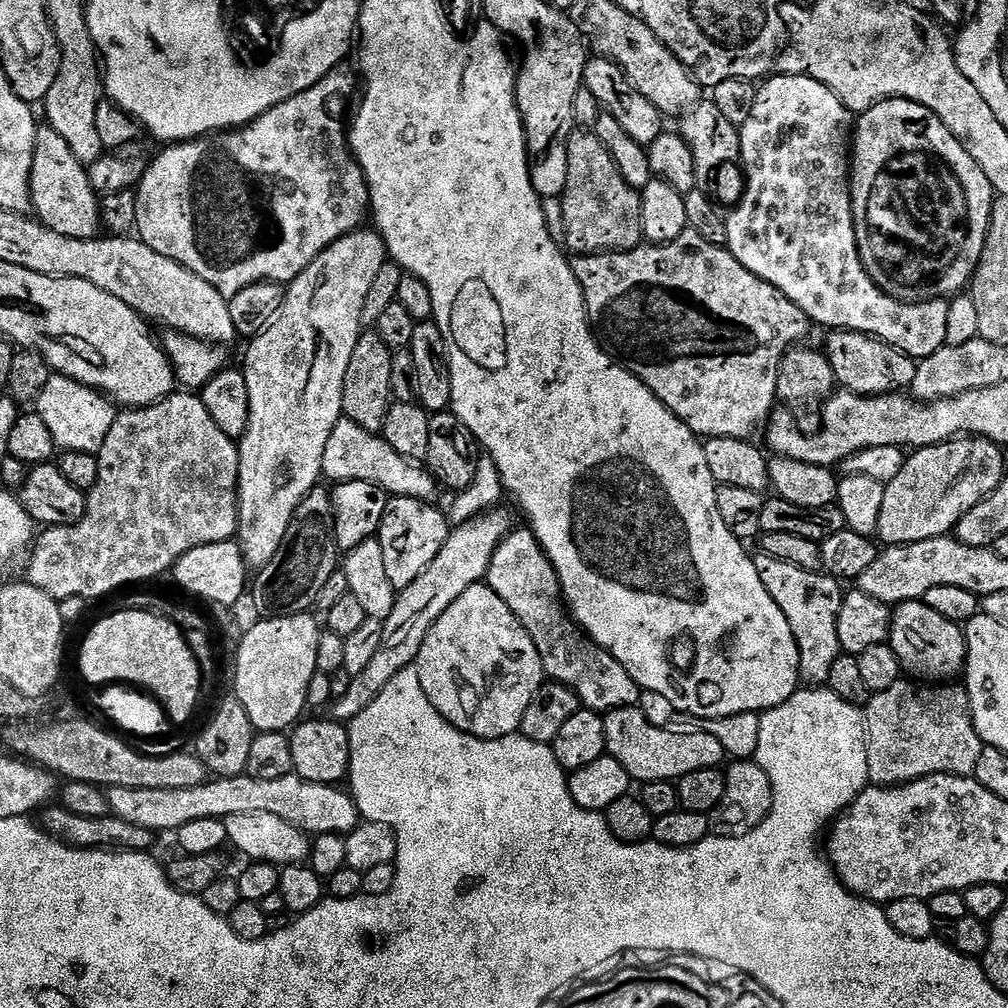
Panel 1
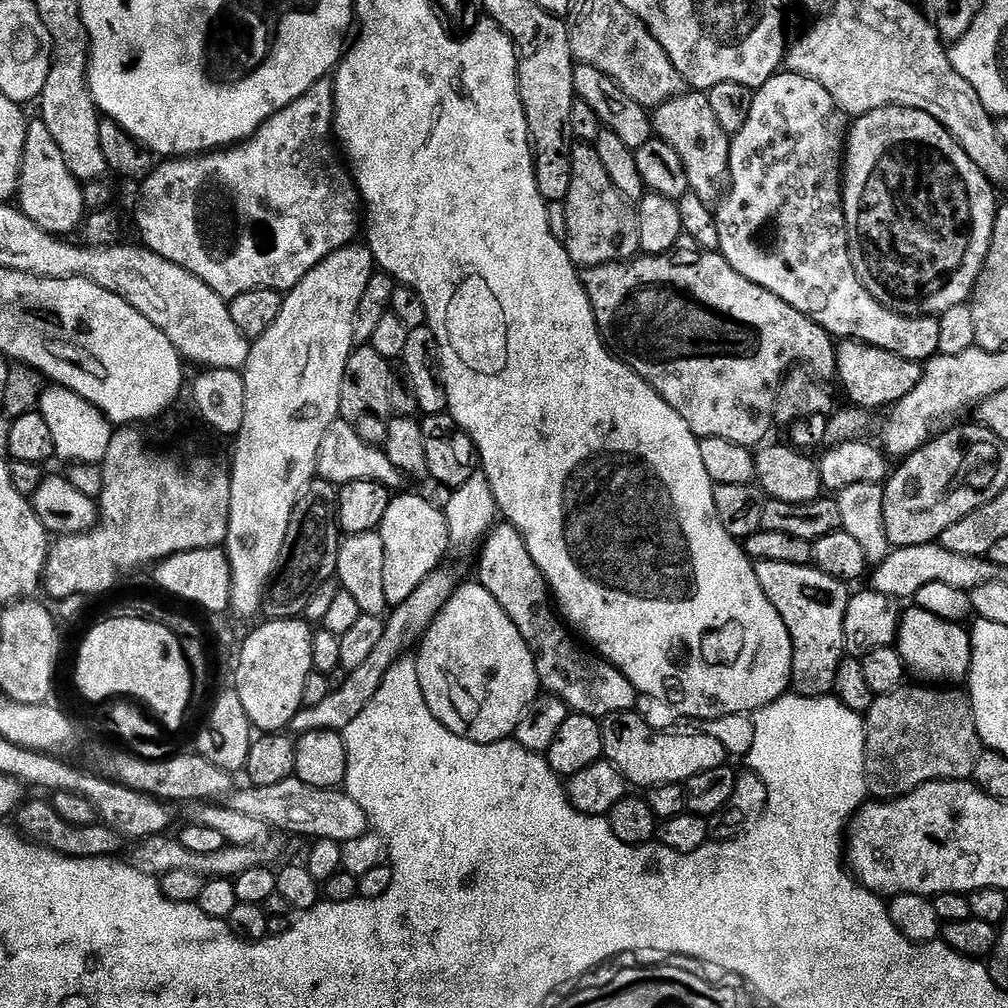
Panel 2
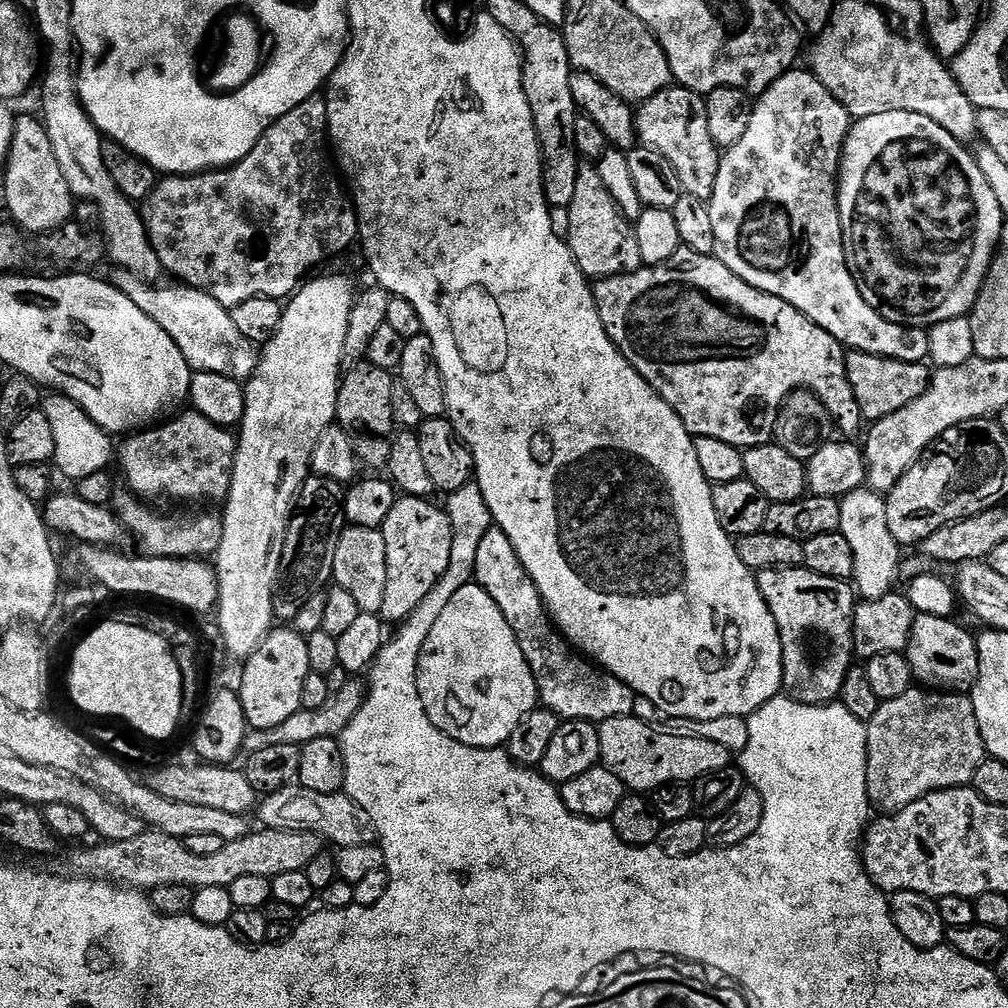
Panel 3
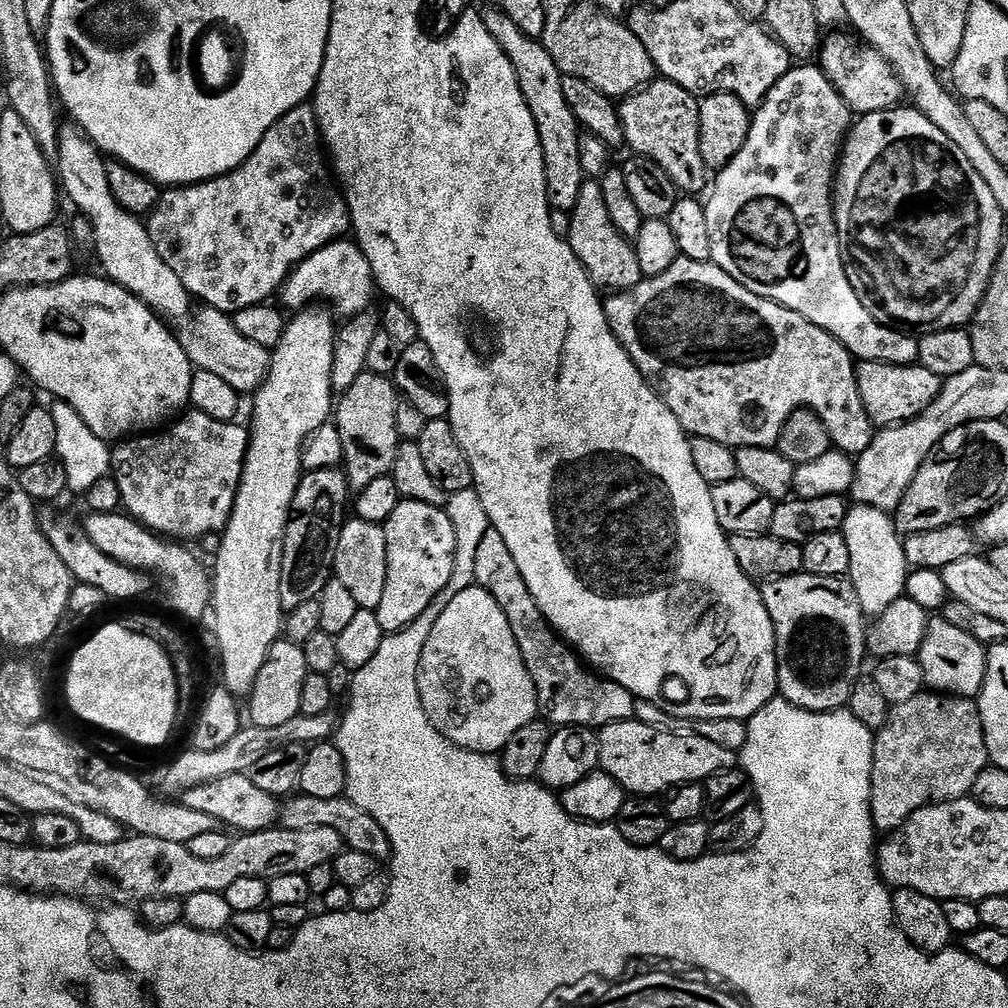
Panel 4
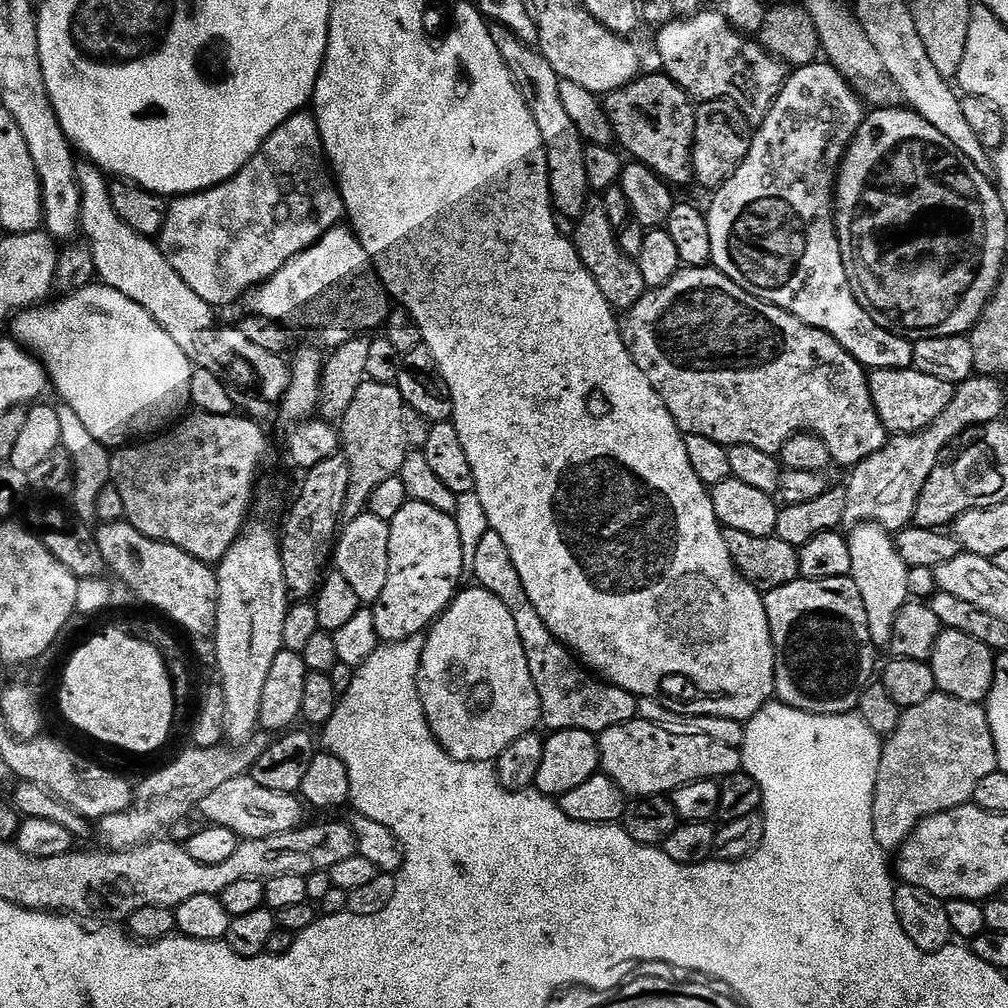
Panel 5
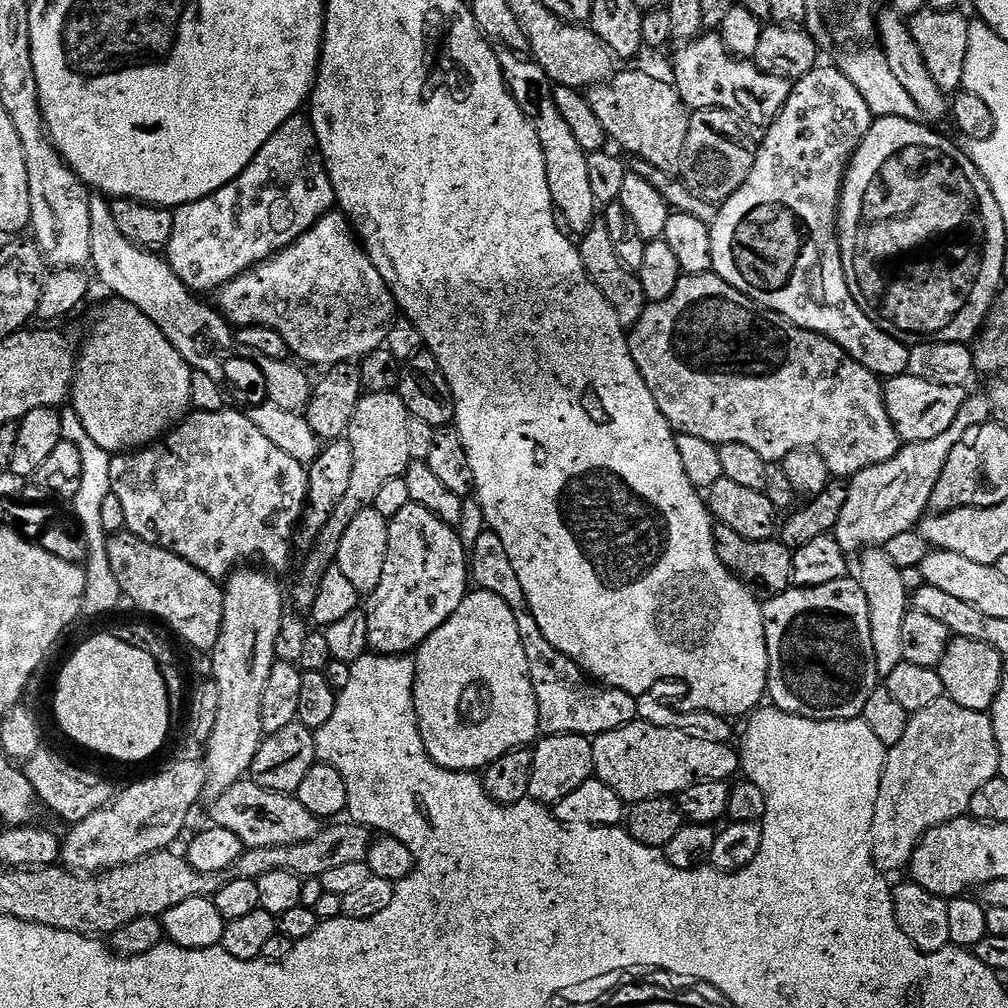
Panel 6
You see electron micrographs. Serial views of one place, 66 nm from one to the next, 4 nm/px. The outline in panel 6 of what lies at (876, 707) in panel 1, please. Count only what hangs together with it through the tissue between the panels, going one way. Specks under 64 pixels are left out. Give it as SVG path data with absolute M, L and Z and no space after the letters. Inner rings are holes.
M945 698L926 706L926 710L911 713L906 734L902 734L901 740L893 748L887 749L884 757L882 782L878 786L878 802L874 806L872 827L872 857L877 870L893 874L903 864L905 867L911 861L925 832L965 815L974 793L998 775L1000 751L988 712L966 710L966 706L958 706L958 702Z

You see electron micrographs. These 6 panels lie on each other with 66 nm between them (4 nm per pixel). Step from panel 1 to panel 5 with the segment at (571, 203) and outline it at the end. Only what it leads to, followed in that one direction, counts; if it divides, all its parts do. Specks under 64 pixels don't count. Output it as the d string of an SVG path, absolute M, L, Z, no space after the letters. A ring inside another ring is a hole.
M589 203L575 223L576 253L582 262L582 266L586 266L586 270L594 278L594 282L598 282L598 290L602 290L606 302L616 310L633 308L642 299L646 291L642 270L639 263L633 257L627 256L618 246L614 226L610 226L610 218L606 218L603 203Z

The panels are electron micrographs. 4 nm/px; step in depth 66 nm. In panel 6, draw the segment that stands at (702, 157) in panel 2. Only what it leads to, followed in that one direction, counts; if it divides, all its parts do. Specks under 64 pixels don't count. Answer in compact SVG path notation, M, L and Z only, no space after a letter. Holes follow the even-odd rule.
M620 72L613 80L606 80L593 83L587 89L586 95L590 102L590 110L594 110L598 122L602 122L602 130L608 136L609 141L613 145L621 144L629 152L629 157L650 162L650 166L658 170L672 172L679 169L684 159L690 110L682 102L675 87L667 79L666 81L659 80L658 77L651 76L648 72Z

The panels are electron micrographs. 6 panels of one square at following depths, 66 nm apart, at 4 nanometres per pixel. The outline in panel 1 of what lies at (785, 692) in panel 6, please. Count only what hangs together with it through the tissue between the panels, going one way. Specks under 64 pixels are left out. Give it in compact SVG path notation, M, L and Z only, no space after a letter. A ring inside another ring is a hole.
M763 554L757 555L755 561L762 586L766 586L766 590L770 590L770 598L778 602L778 610L786 614L794 642L798 642L801 681L808 686L827 685L830 666L834 666L834 658L842 654L837 628L838 610L844 601L841 581L827 574L790 566L790 562L778 562L778 558Z

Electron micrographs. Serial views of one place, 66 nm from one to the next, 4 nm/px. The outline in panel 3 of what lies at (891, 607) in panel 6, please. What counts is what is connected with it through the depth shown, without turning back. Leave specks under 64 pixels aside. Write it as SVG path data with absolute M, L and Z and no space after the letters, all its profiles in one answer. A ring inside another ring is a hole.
M865 486L850 494L839 497L842 510L840 532L850 542L850 550L854 550L854 588L863 599L877 600L893 591L896 585L896 572L902 568L902 545L890 534L890 526L886 522L886 499L881 493Z

